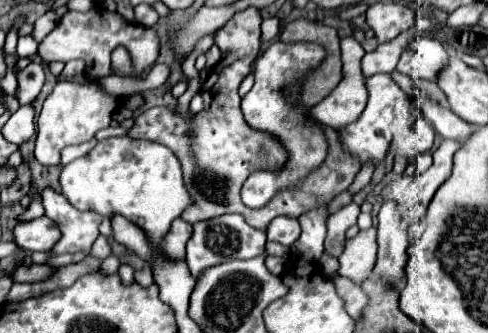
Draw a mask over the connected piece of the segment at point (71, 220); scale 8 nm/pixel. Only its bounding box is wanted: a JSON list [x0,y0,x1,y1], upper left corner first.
[32,188,102,264]

